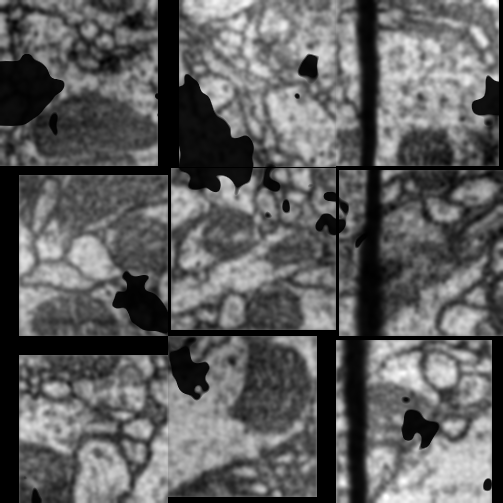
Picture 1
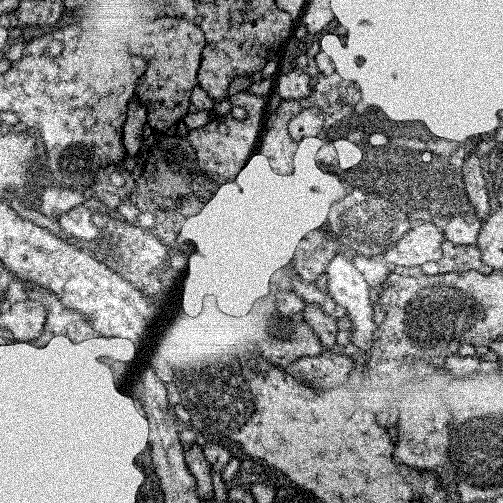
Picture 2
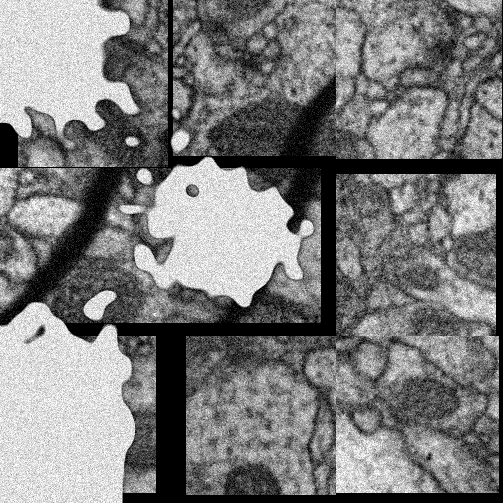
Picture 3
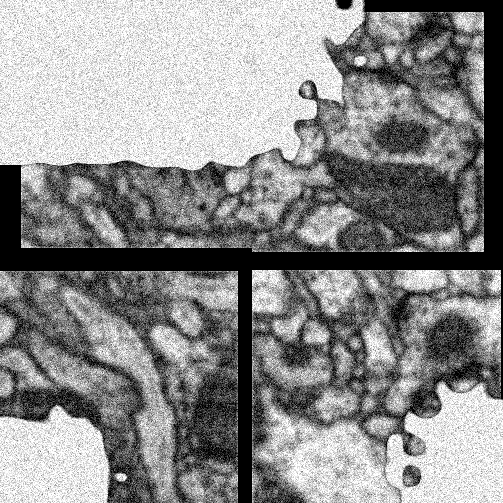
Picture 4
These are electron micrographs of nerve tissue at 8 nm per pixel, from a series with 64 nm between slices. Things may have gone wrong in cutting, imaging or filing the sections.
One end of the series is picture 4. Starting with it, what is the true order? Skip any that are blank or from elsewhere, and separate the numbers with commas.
4, 2, 1, 3

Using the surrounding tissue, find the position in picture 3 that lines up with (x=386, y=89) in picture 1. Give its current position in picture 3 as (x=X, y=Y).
(x=284, y=423)

